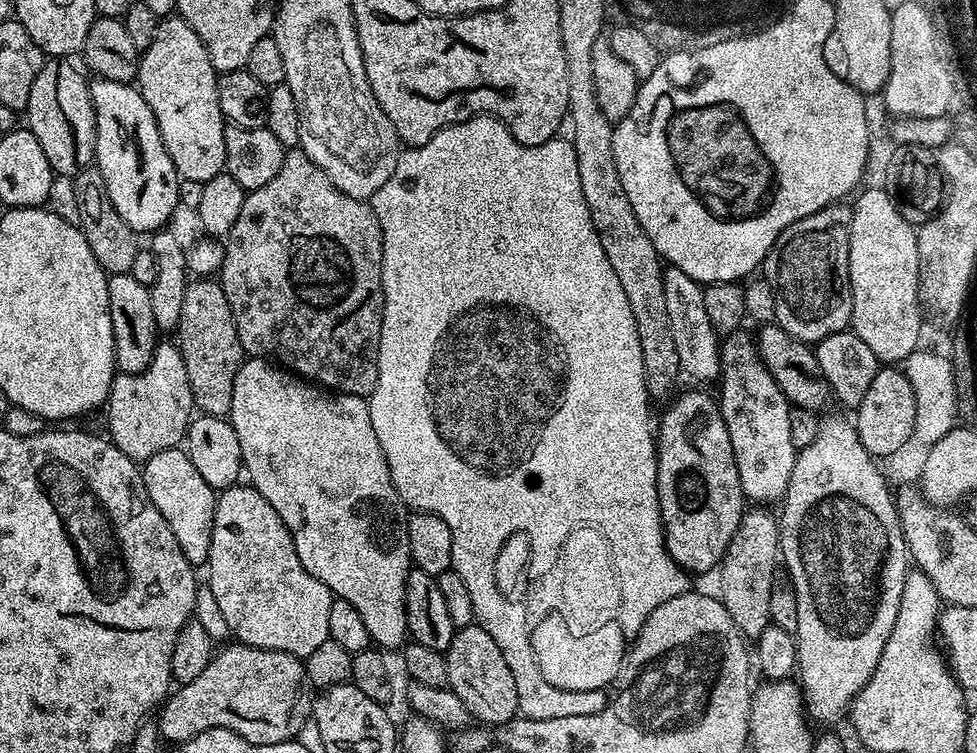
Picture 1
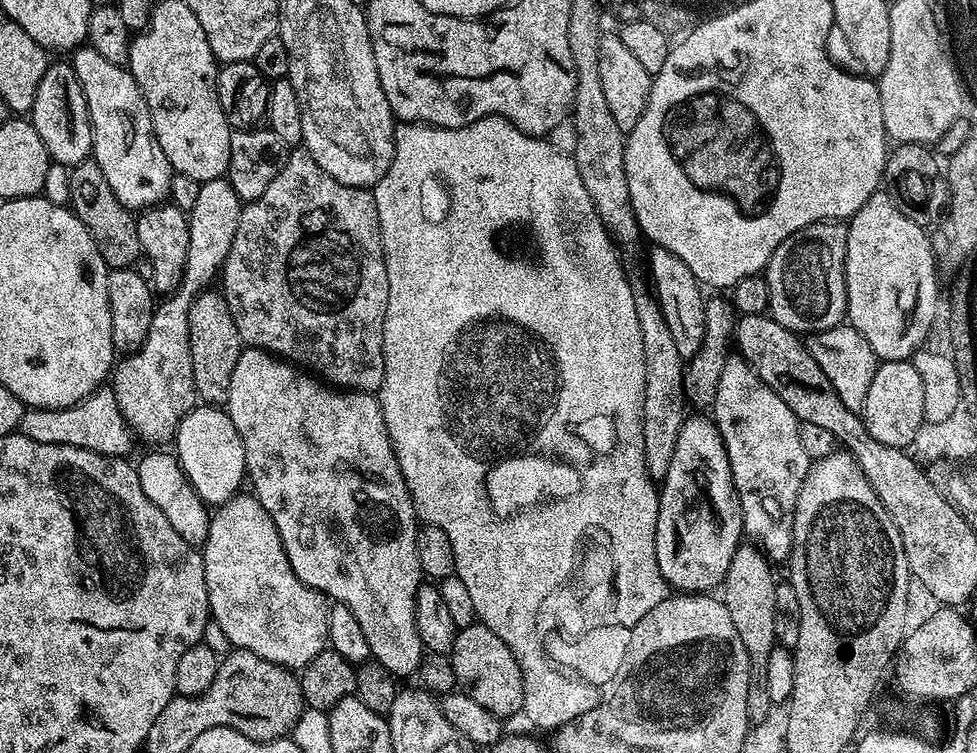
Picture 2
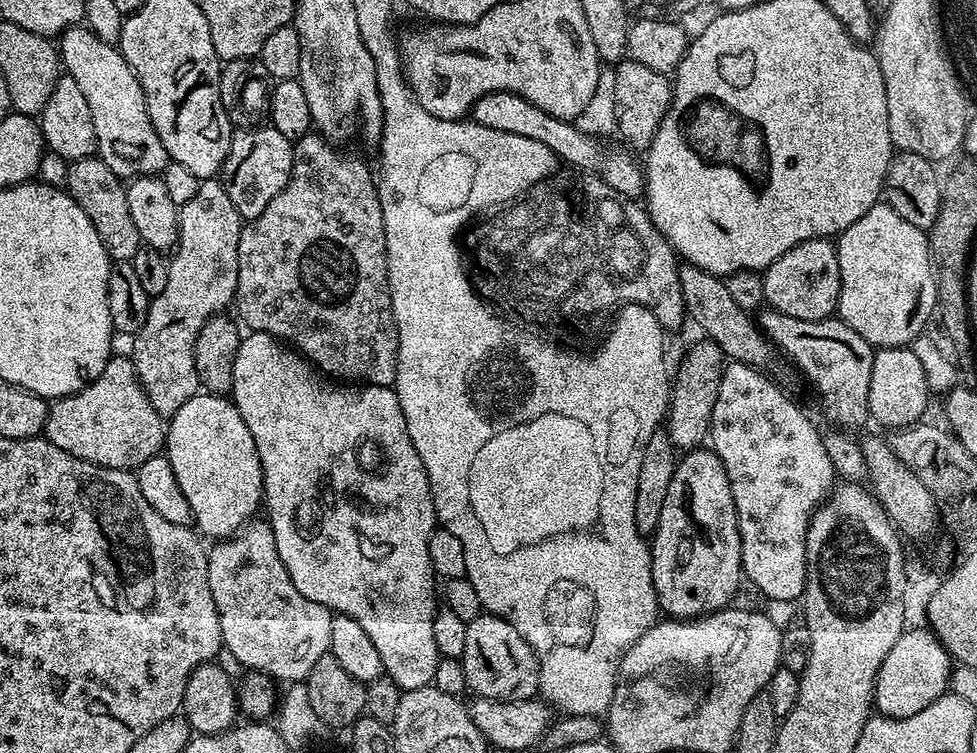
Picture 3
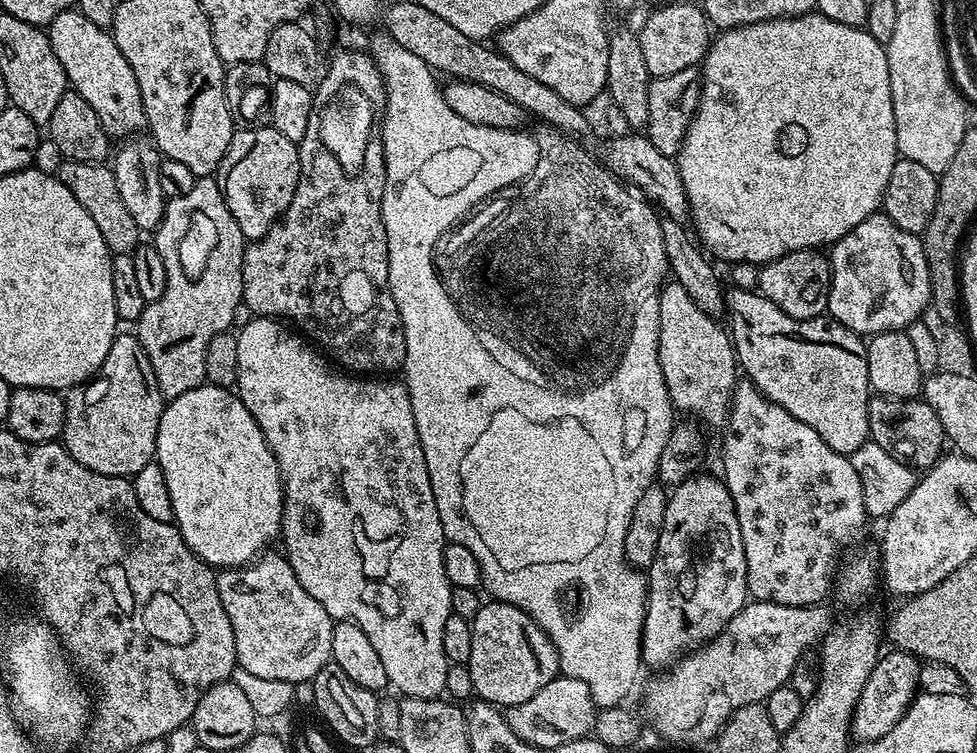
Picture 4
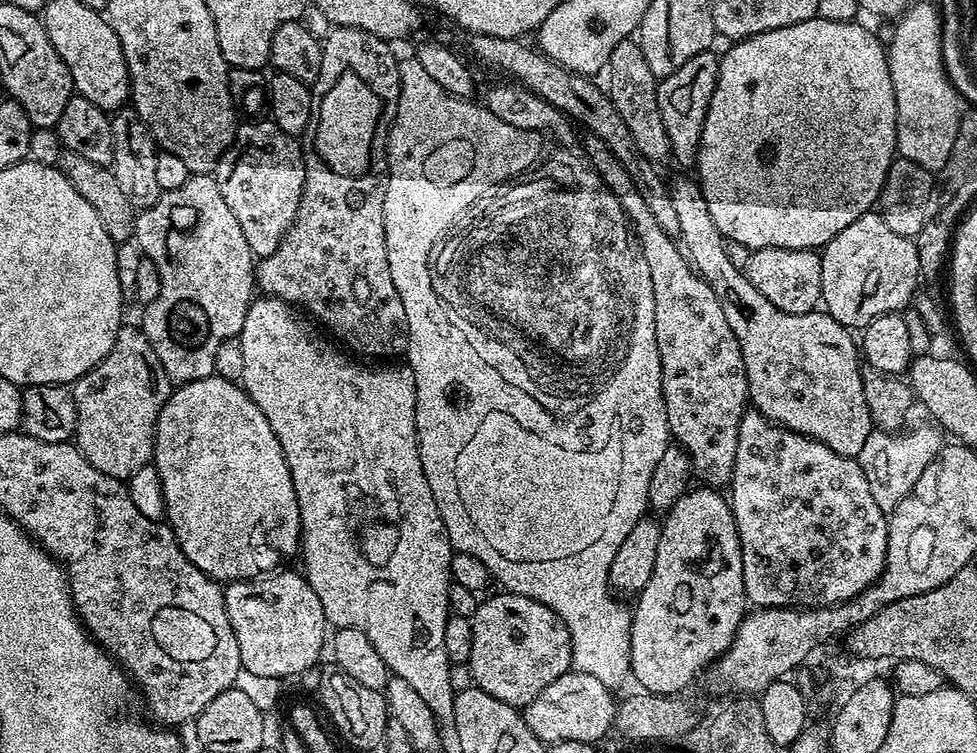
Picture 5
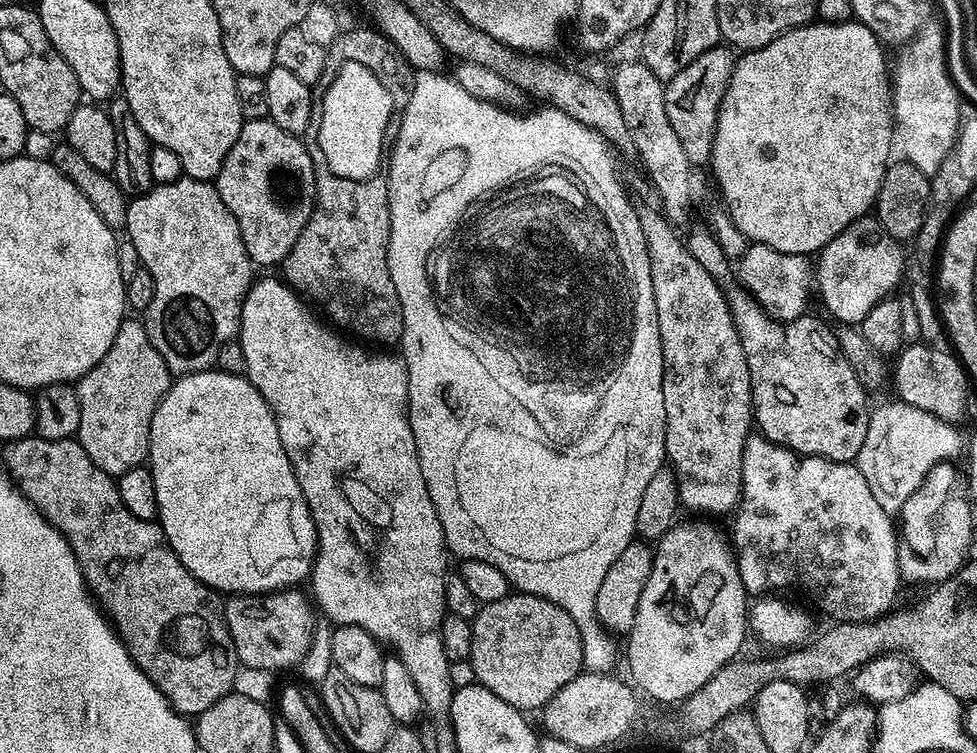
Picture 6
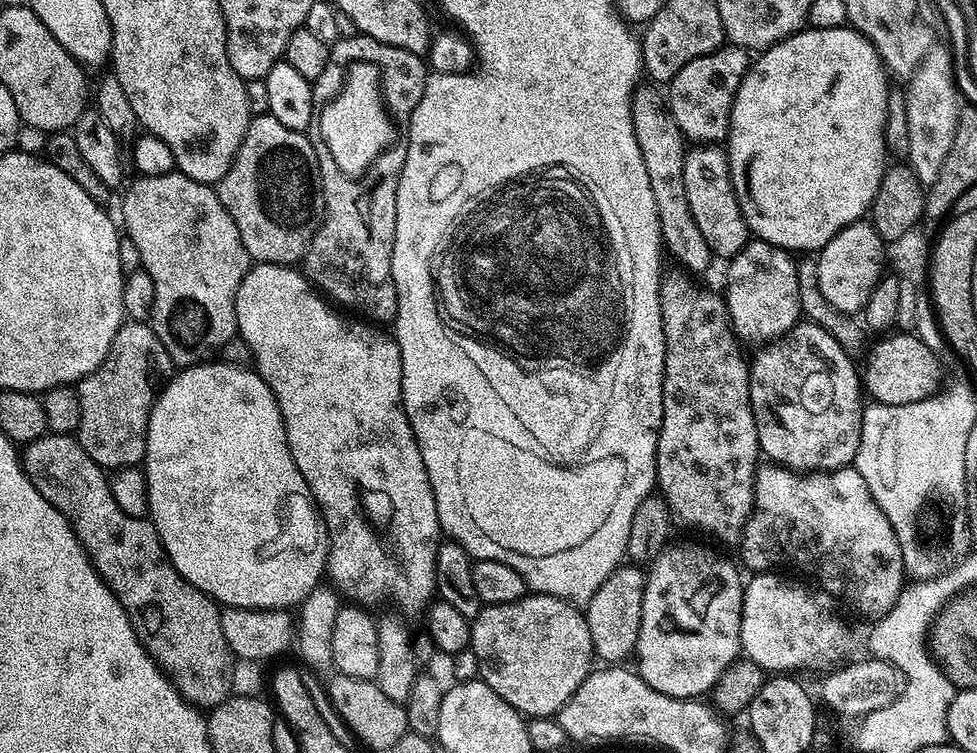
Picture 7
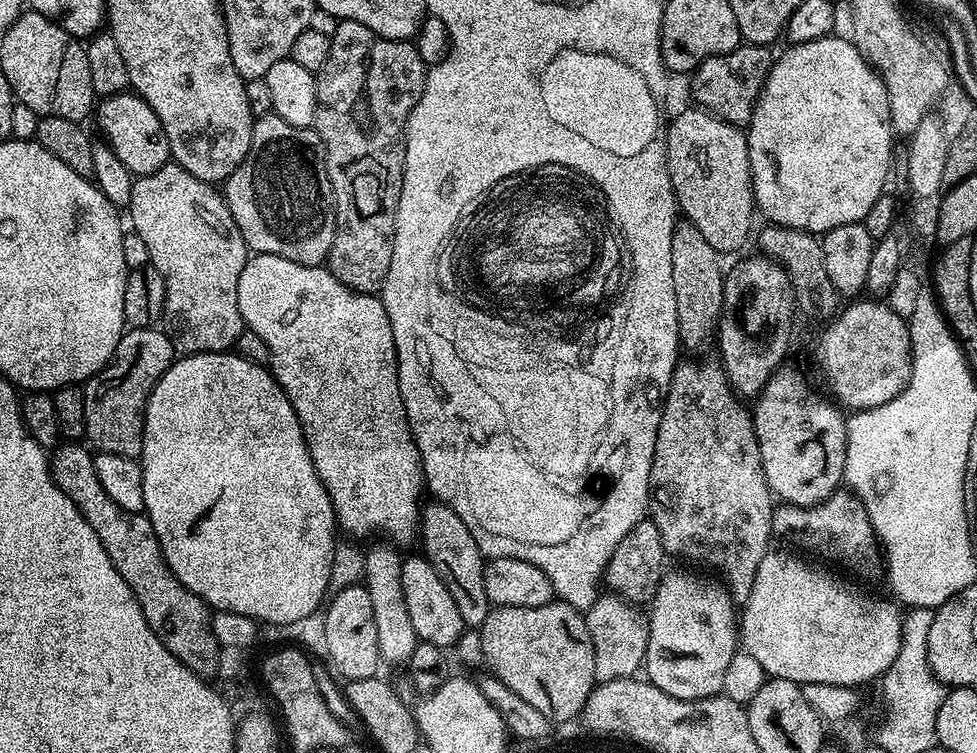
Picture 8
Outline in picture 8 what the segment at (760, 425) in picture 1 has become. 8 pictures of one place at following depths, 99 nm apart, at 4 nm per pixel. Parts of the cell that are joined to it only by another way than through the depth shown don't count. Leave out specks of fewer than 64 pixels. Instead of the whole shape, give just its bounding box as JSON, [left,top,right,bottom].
[772,490,886,580]

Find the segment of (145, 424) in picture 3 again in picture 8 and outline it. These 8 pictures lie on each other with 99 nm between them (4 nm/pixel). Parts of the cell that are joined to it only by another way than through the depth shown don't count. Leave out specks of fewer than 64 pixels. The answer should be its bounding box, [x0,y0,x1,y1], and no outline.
[83,326,174,457]

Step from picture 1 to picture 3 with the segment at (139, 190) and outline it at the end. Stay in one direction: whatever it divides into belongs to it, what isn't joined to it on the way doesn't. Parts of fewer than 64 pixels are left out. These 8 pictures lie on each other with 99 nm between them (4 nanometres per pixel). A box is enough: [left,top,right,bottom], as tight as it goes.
[58,26,169,178]

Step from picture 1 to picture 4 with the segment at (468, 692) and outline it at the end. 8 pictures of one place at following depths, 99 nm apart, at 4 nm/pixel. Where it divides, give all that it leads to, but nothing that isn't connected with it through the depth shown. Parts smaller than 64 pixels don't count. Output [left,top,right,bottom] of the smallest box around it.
[467,599,560,706]

